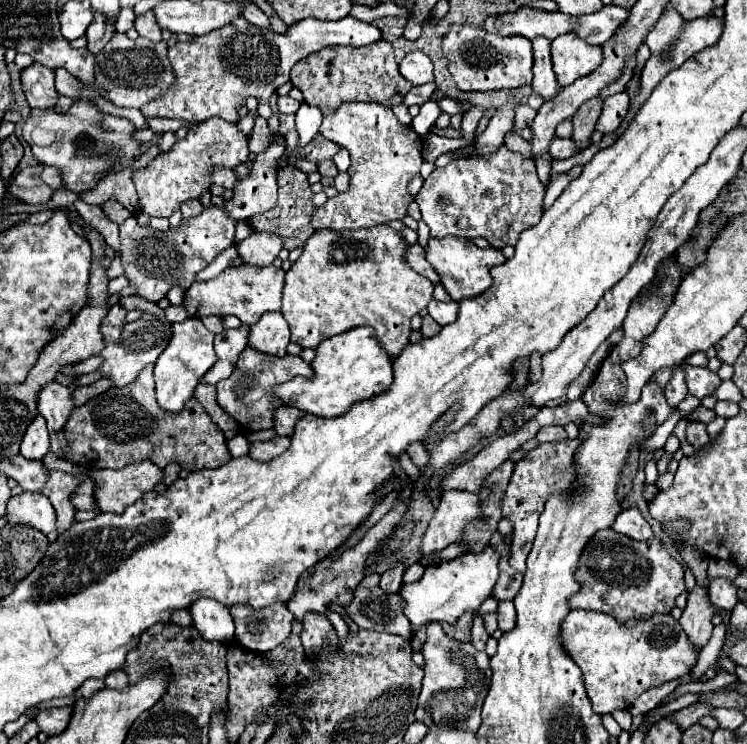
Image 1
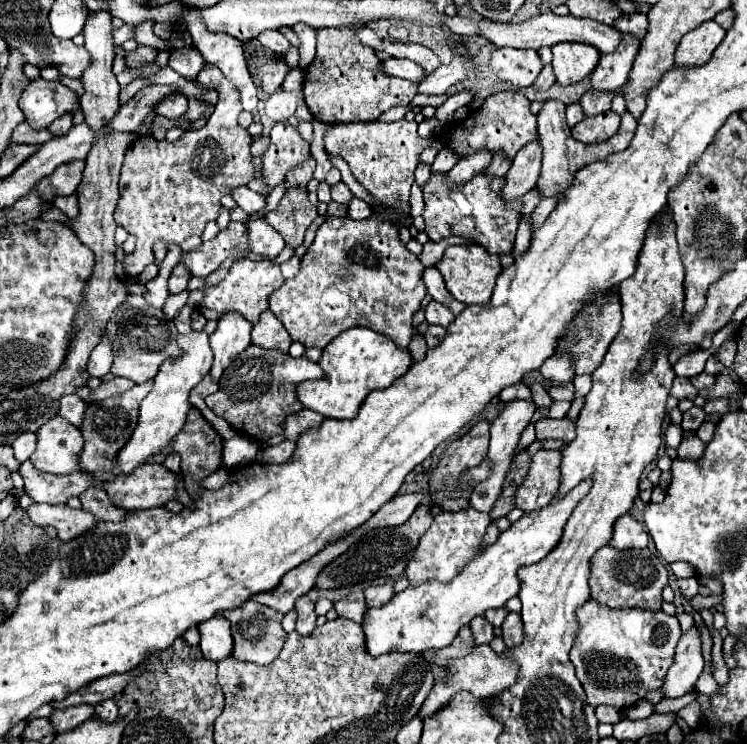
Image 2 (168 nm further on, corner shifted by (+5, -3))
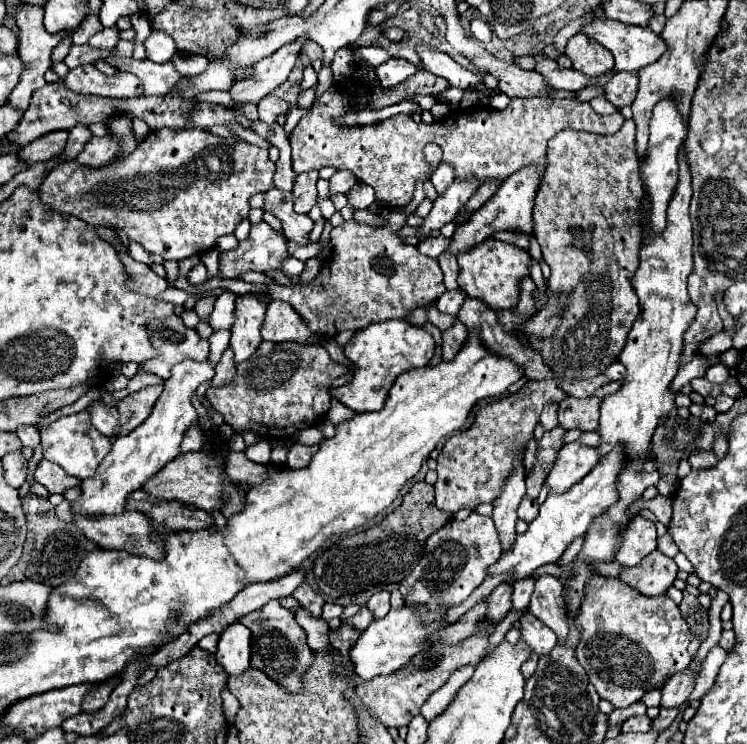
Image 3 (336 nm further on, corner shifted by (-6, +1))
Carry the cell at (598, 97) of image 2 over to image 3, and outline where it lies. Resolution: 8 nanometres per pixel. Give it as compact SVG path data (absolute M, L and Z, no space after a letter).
M617 72L605 86L605 98L615 106L615 108L623 108L629 106L635 98L635 90L637 90L637 74L631 72Z

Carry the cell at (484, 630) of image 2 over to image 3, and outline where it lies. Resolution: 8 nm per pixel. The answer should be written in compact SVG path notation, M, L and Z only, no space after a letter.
M499 584L489 596L487 596L487 614L485 620L491 624L499 624L507 612L511 610L511 586Z

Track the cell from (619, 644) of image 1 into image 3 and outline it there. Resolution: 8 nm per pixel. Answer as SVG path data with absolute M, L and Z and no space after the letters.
M597 576L587 584L577 626L583 630L577 660L585 668L589 682L597 688L597 694L615 708L639 702L645 692L661 688L691 662L687 652L691 630L677 604L665 594L647 598L619 578Z

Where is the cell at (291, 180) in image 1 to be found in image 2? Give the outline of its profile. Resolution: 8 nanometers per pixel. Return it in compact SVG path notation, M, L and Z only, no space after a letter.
M292 188L280 200L280 206L264 216L264 220L282 234L286 246L298 248L304 240L308 226L316 220L316 206L308 202L304 188Z

